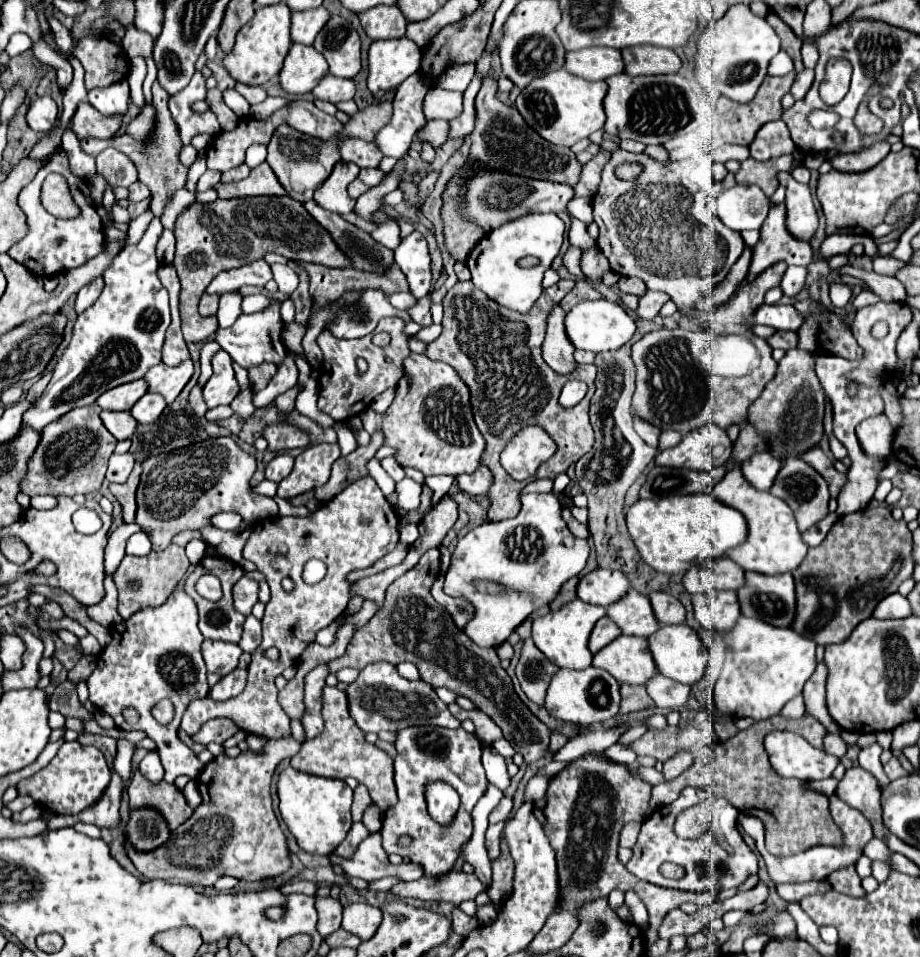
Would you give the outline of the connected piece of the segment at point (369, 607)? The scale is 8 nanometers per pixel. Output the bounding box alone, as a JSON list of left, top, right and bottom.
[350,600,378,630]

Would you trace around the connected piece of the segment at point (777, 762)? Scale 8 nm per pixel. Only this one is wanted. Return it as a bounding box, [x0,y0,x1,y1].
[764,730,836,780]

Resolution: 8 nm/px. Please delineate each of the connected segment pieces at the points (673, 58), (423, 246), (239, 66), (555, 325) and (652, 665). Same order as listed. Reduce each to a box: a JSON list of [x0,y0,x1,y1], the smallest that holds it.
[[622,46,680,76],[394,230,432,298],[224,2,292,86],[542,306,578,374],[592,634,658,686]]

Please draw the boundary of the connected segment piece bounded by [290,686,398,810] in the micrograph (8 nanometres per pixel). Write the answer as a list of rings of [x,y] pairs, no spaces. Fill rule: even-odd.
[[[326,686],[322,692],[322,716],[324,716],[324,732],[316,738],[302,744],[300,752],[290,760],[290,764],[300,770],[314,776],[326,776],[326,778],[356,778],[360,784],[364,784],[372,796],[372,800],[382,808],[388,810],[394,806],[396,790],[394,790],[394,760],[380,750],[376,744],[366,742],[366,732],[358,730],[358,724],[350,718],[348,706],[346,706],[346,692],[338,688]]]

